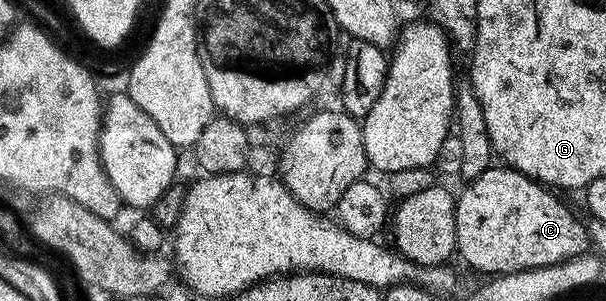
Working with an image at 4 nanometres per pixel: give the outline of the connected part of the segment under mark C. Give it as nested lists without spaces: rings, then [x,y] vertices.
[[[492,165],[480,177],[469,180],[466,188],[456,195],[456,241],[457,254],[470,267],[483,271],[486,277],[511,274],[513,271],[534,270],[552,266],[566,259],[587,254],[586,224],[578,220],[551,188],[536,179],[529,179],[519,171],[505,165]]]

